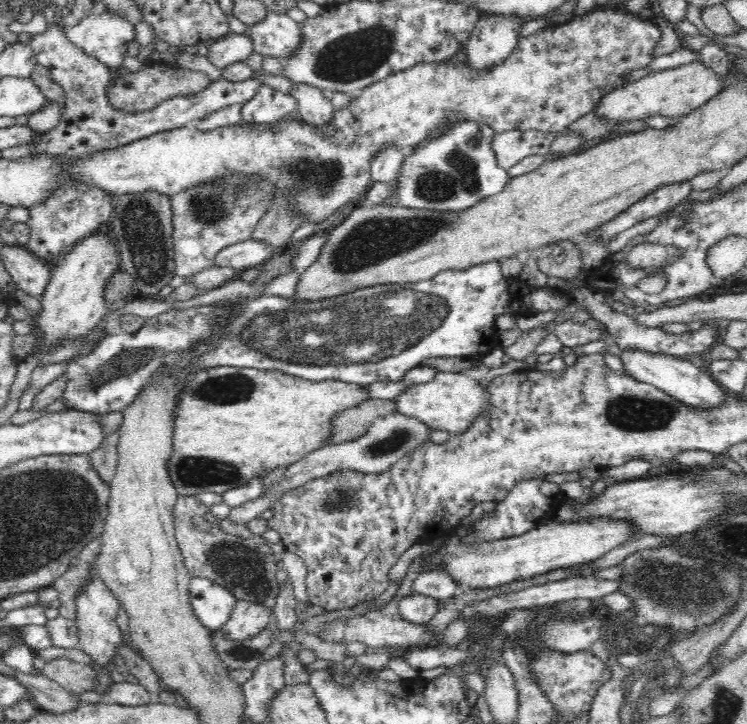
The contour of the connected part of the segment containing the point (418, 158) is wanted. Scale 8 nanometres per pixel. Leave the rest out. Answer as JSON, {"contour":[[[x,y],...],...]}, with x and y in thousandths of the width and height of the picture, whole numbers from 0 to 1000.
{"contour":[[[629,166],[608,173],[589,191],[576,192],[556,209],[545,210],[530,246],[533,285],[580,291],[622,291],[641,276],[672,265],[683,243],[665,225],[664,211],[659,204],[661,185],[663,180],[652,171]]]}

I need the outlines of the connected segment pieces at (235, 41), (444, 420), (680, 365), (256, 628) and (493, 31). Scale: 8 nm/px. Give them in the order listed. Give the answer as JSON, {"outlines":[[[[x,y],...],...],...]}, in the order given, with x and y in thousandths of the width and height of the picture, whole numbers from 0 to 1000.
{"outlines":[[[[308,44],[289,54],[280,65],[276,79],[288,93],[297,97],[316,86],[329,86],[337,75],[339,58],[332,46]]],[[[586,512],[581,525],[573,529],[553,530],[550,536],[527,551],[530,568],[544,575],[562,579],[576,591],[597,594],[602,599],[624,597],[629,586],[657,564],[657,546],[641,528],[624,514]]],[[[853,481],[833,483],[830,496],[839,517],[843,517],[843,519],[857,528],[874,532],[921,562],[945,569],[945,566],[961,562],[977,552],[972,547],[972,541],[967,539],[964,532],[959,530],[960,528],[950,519],[946,511],[932,507],[921,496],[913,497],[896,489],[885,489],[885,486],[876,489],[874,486],[865,486]]],[[[317,829],[305,859],[296,867],[305,884],[327,884],[357,867],[364,843],[332,829]]],[[[644,18],[622,64],[624,76],[627,77],[627,84],[624,86],[627,93],[632,93],[637,98],[649,98],[677,83],[688,72],[687,66],[696,55],[693,44],[696,44],[696,39],[699,39],[699,33],[704,28],[705,25],[695,23],[693,21]]]]}

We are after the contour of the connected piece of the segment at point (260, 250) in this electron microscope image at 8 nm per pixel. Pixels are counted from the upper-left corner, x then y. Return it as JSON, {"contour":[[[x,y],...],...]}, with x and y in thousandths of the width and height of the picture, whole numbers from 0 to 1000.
{"contour":[[[337,329],[300,343],[288,354],[285,366],[313,370],[319,376],[345,370],[376,344],[359,341],[353,334]]]}

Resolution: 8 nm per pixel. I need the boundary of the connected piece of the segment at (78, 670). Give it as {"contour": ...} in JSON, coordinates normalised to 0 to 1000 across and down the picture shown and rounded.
{"contour":[[[92,909],[64,912],[56,925],[59,934],[74,939],[86,953],[99,959],[126,953],[127,924],[122,917],[106,916]]]}

